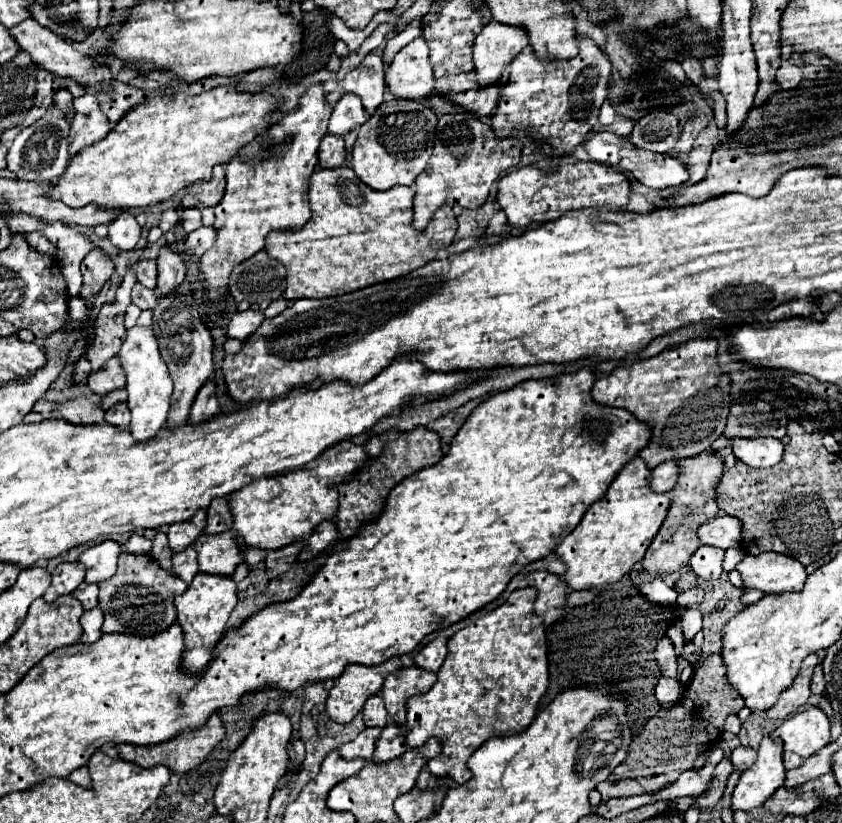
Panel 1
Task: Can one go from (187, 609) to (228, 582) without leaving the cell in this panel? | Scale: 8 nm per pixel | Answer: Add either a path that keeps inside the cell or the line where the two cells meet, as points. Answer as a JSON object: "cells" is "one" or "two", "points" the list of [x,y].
{"cells":"one","points":[[194,606]]}

